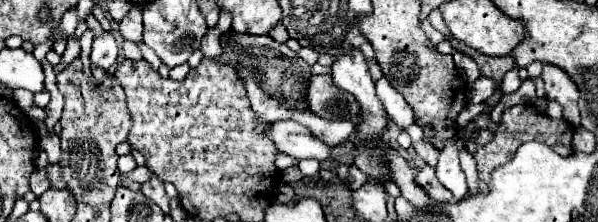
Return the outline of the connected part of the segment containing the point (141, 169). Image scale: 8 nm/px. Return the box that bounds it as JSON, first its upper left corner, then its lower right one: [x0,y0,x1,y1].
[120,166,150,184]

